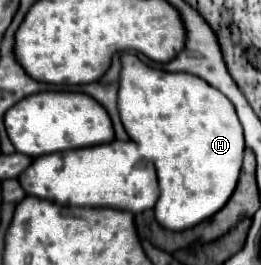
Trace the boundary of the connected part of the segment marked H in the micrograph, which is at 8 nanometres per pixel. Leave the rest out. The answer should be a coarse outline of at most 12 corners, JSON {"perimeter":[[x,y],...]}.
{"perimeter":[[124,54],[118,114],[172,232],[236,188],[244,133],[198,76]]}

